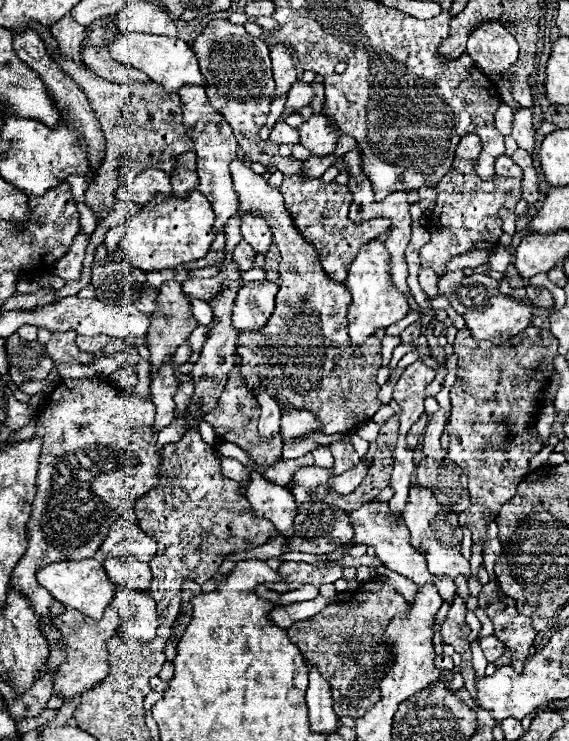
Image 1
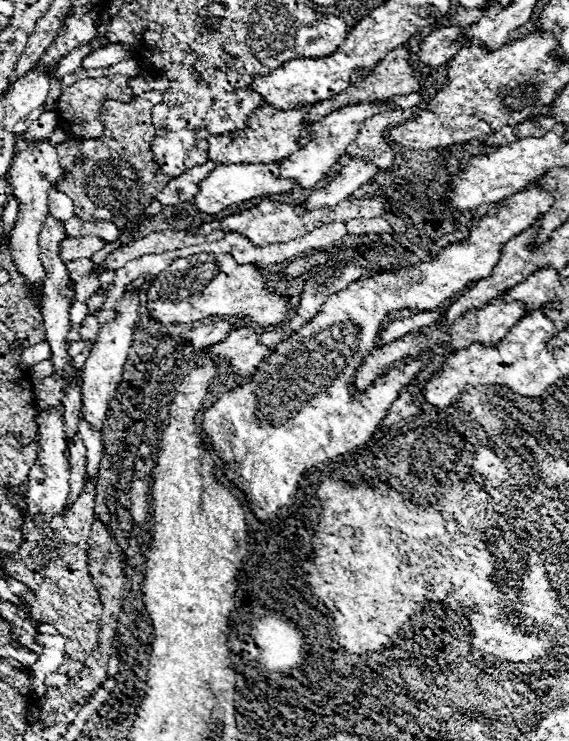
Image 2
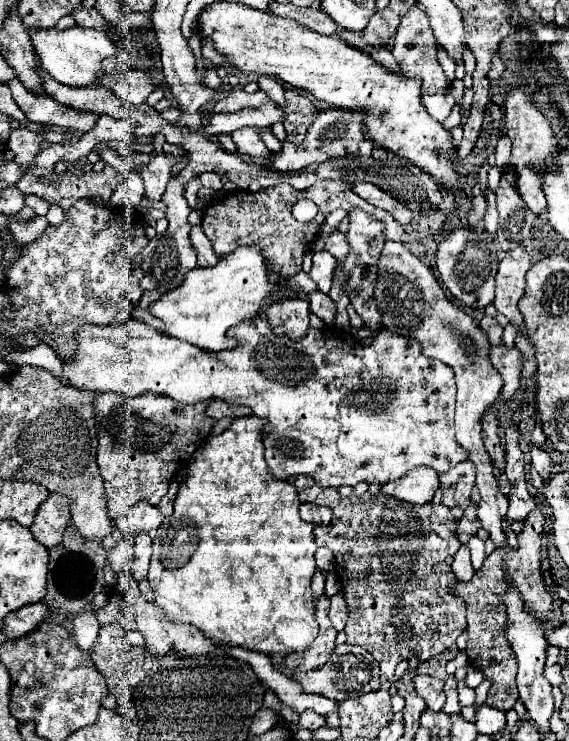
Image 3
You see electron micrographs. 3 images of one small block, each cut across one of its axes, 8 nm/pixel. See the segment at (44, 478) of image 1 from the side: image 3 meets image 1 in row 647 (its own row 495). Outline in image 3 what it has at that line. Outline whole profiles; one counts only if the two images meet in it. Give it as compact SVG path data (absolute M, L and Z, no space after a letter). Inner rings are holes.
M50 494L46 502L40 504L36 510L36 518L30 526L34 538L42 542L46 548L56 546L66 530L66 524L70 520L70 508L68 498L62 494Z

